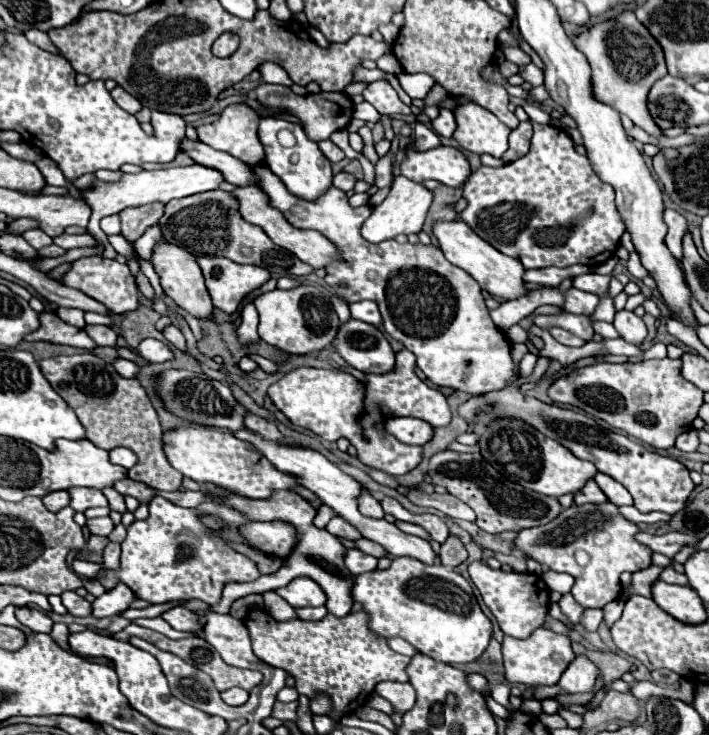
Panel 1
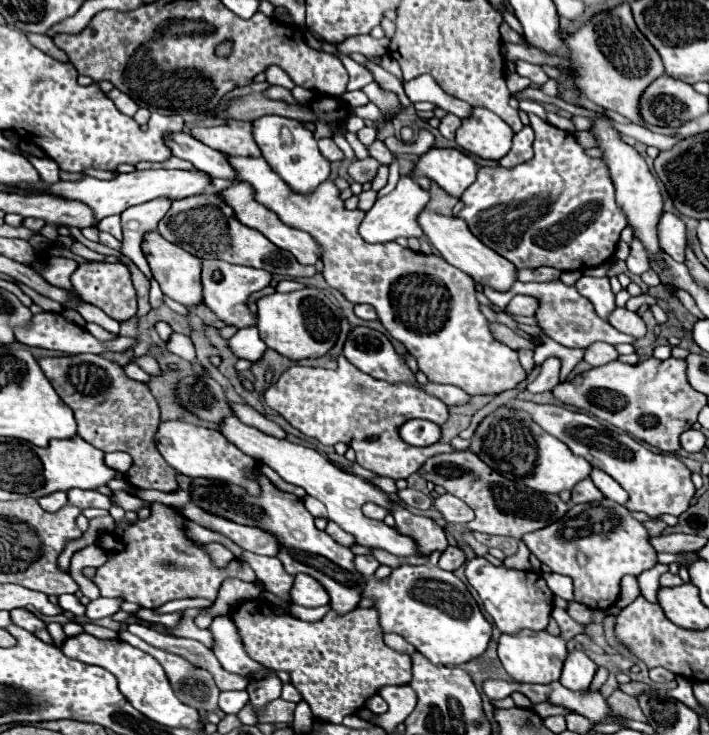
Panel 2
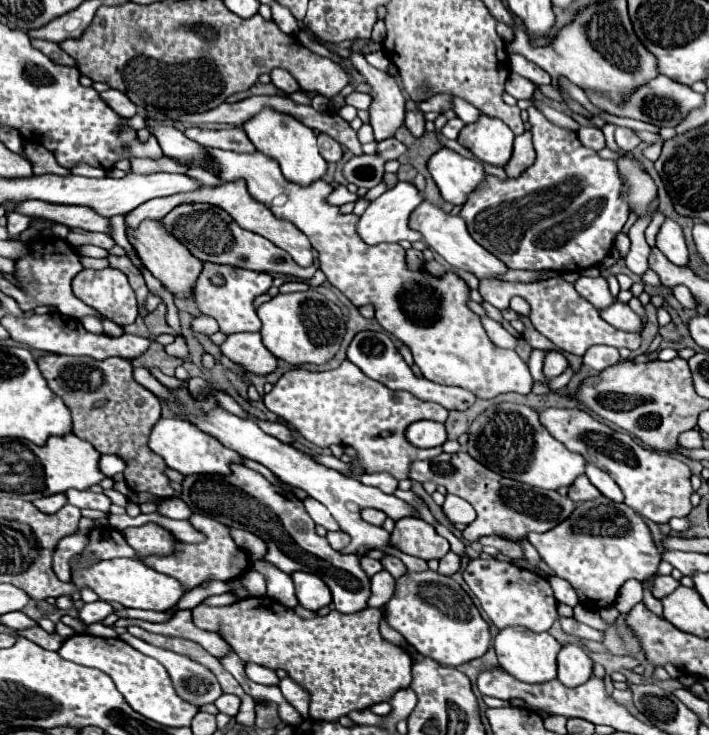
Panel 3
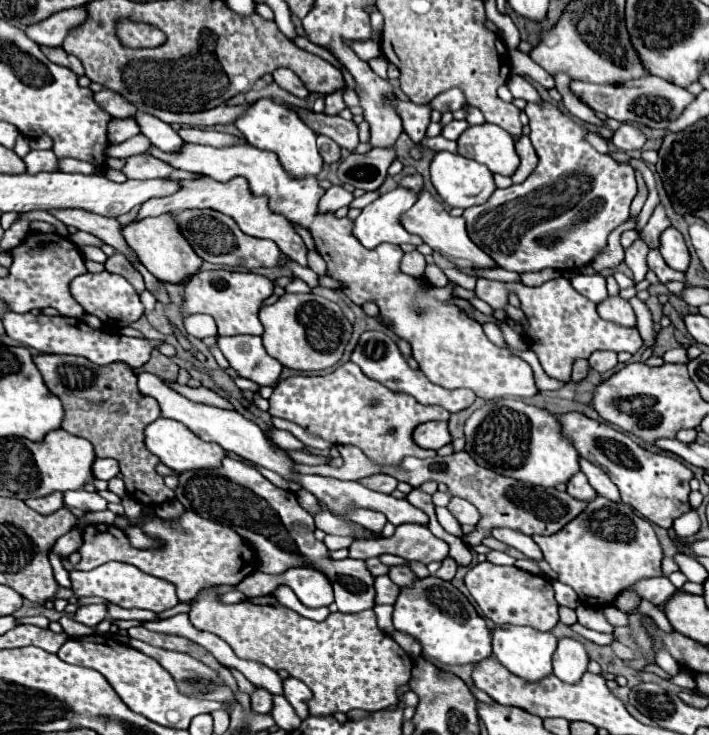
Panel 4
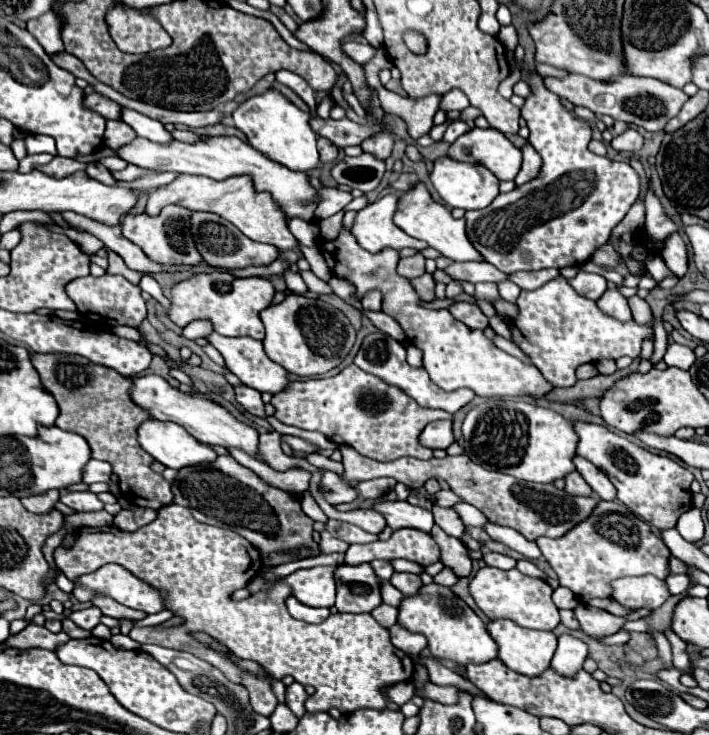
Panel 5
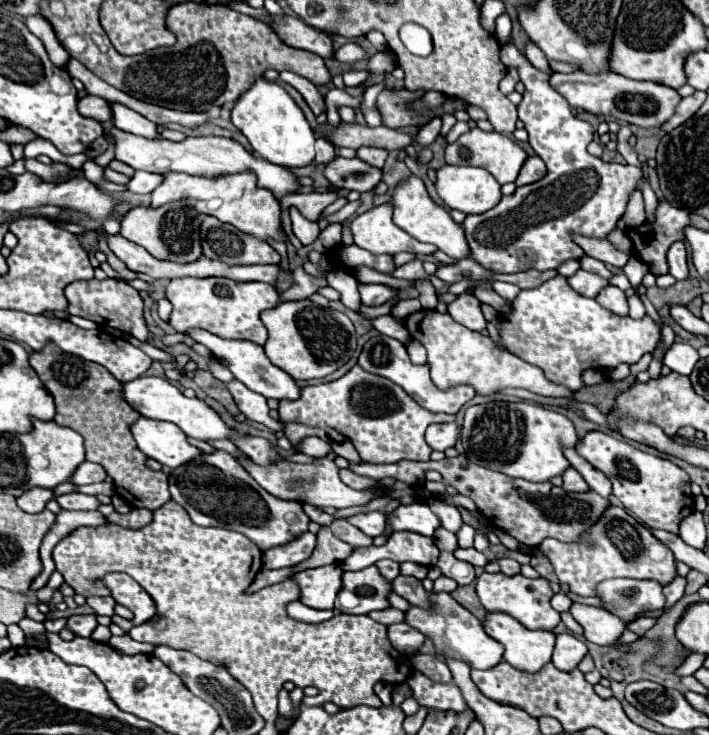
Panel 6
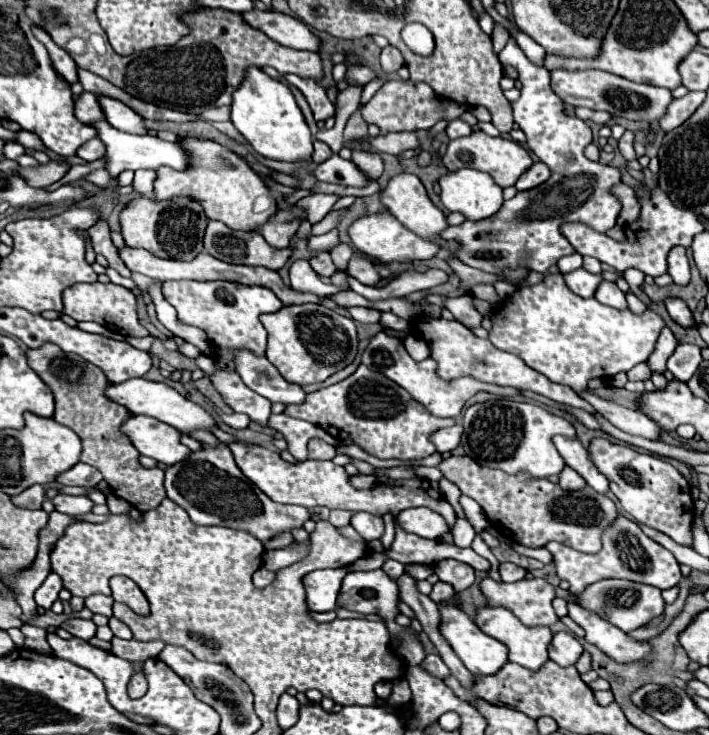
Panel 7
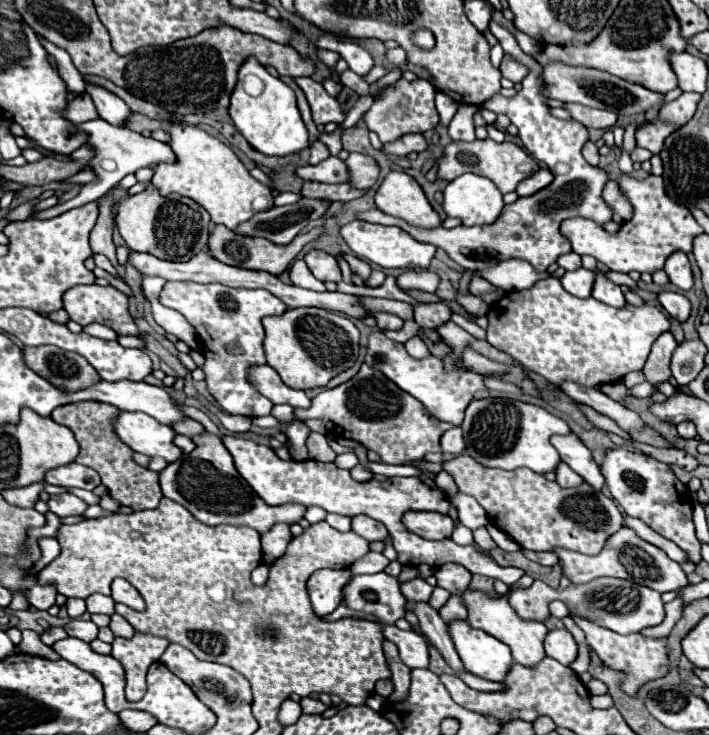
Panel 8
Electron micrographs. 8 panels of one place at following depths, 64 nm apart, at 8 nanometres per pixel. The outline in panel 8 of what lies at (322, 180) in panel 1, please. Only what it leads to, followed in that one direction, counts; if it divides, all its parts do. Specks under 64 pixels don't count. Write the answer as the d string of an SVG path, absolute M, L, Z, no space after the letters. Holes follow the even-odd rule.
M248 58L238 74L238 84L230 98L230 118L238 132L262 154L266 156L288 156L308 150L308 130L302 122L300 110L296 106L296 96L280 78L266 72L258 60ZM258 82L264 82L262 92L258 92Z

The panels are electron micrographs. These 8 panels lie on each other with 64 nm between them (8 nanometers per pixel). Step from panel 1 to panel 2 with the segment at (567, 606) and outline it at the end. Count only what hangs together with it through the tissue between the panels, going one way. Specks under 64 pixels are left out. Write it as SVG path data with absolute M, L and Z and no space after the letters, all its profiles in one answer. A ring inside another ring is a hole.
M570 600L566 612L570 614L570 618L574 618L580 624L590 624L592 622L592 610L590 608L584 608L584 604L580 604L580 602Z

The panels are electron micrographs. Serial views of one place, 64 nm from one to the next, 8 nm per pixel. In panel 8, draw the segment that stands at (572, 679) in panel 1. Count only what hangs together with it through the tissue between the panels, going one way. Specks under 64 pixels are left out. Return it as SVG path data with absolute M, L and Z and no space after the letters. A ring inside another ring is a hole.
M566 628L548 632L544 648L546 648L546 654L550 658L558 660L564 666L570 666L578 656L578 644L576 644L576 640L572 638L572 634Z

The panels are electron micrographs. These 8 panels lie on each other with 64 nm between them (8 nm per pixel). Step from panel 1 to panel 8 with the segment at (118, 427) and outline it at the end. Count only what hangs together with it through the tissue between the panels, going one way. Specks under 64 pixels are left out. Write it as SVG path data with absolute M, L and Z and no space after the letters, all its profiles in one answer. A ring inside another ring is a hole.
M56 346L24 348L24 362L52 386L64 392L78 392L102 380L100 374L74 352L64 352ZM86 400L86 402L74 402L74 404L58 406L52 412L52 420L68 426L76 434L76 440L80 444L80 454L78 454L76 462L94 468L100 474L102 484L108 488L108 492L114 500L118 500L122 506L128 506L132 510L156 508L162 500L162 488L160 488L158 472L138 466L132 458L134 456L132 448L128 448L128 444L124 444L116 436L114 420L116 420L118 412L120 410L116 410L112 404Z

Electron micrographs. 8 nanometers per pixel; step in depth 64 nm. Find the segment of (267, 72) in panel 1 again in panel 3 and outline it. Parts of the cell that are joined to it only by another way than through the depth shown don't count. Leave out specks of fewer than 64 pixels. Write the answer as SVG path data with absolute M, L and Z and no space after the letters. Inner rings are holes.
M276 68L276 70L270 72L270 78L272 78L272 84L274 84L276 88L280 88L282 92L286 92L286 94L292 94L292 92L300 90L298 82L296 82L296 80L286 72L286 70Z

